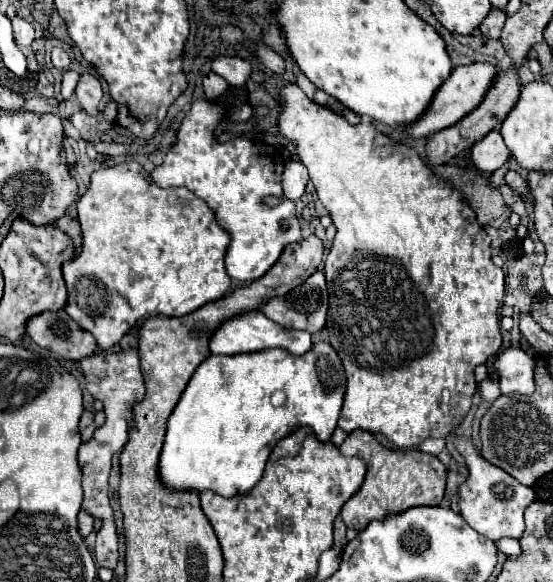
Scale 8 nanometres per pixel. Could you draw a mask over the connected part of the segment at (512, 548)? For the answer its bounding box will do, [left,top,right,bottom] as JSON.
[496,539,522,557]

